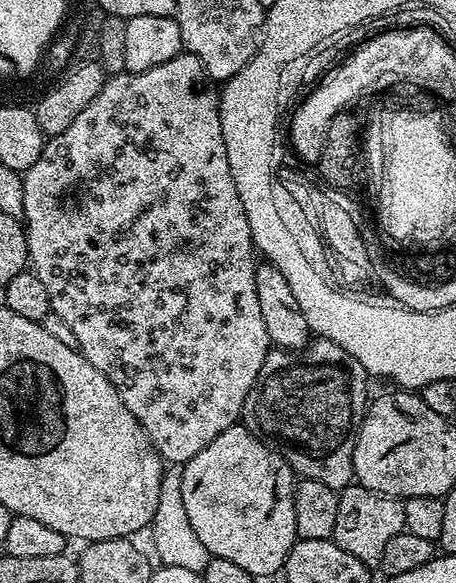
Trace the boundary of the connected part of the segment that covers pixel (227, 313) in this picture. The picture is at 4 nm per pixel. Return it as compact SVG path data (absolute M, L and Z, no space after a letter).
M189 52L177 54L164 64L156 64L156 68L148 68L148 72L136 72L135 74L123 72L107 77L106 83L102 85L98 95L90 101L88 108L84 108L84 112L80 112L80 116L76 116L76 120L64 132L53 135L43 145L40 160L36 160L36 164L32 164L32 168L28 168L22 174L21 217L24 219L26 228L28 252L30 253L29 265L34 273L40 276L44 289L48 292L52 313L60 316L60 320L64 320L64 324L68 324L68 328L72 328L72 336L76 336L78 353L83 354L88 360L88 364L92 364L92 368L96 368L116 388L120 400L124 400L124 404L128 404L128 412L132 412L132 416L136 416L136 420L144 428L154 449L157 450L161 458L170 464L185 464L188 460L192 460L192 456L196 456L196 452L208 448L208 444L212 444L212 440L216 440L216 436L220 436L220 432L224 432L241 419L242 410L248 405L249 398L246 397L249 396L250 389L258 382L258 373L261 372L262 365L266 362L266 353L272 350L268 328L264 328L264 315L260 312L260 300L256 300L256 284L254 283L256 247L248 228L248 216L244 216L244 204L240 204L240 192L236 192L236 180L232 180L232 172L228 168L228 152L224 148L224 132L218 111L219 97L219 91L216 89L215 83L207 76L204 64L200 64L198 57Z

